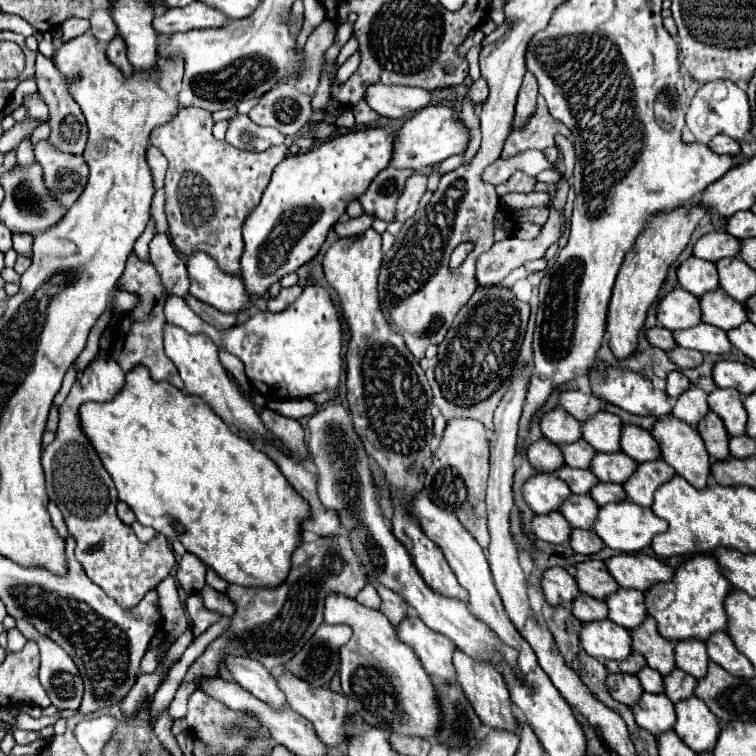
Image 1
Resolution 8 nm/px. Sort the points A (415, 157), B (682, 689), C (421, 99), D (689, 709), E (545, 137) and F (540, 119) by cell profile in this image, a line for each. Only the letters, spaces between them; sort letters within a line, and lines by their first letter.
A
B
C
D
E F

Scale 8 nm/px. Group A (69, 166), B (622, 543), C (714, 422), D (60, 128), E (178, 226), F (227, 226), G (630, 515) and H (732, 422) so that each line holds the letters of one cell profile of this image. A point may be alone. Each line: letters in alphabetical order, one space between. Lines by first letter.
A
B G
C
D
E F
H

